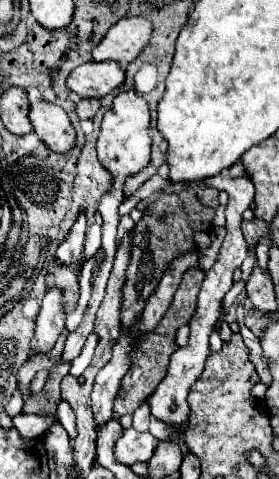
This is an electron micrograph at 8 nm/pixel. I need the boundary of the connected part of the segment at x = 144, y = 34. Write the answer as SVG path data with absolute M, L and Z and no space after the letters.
M141 16L121 18L115 26L109 28L105 38L93 50L93 60L115 60L115 62L133 62L139 52L149 44L153 34L153 24Z

